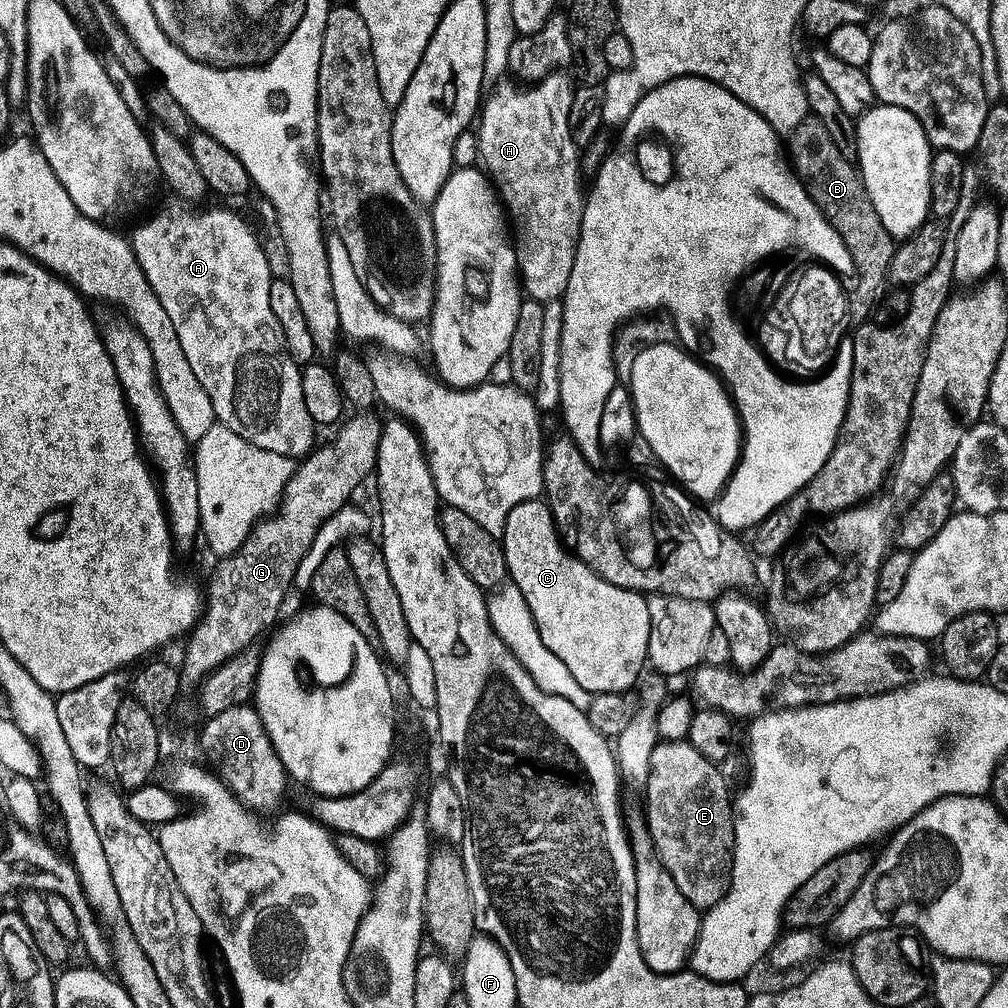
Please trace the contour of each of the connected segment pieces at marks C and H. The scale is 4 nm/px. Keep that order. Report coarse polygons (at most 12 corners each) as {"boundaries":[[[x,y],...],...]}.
{"boundaries":[[[543,499],[502,543],[550,652],[588,692],[631,693],[647,599],[564,547]],[[497,83],[479,159],[523,291],[564,297],[584,221],[577,85]]]}

